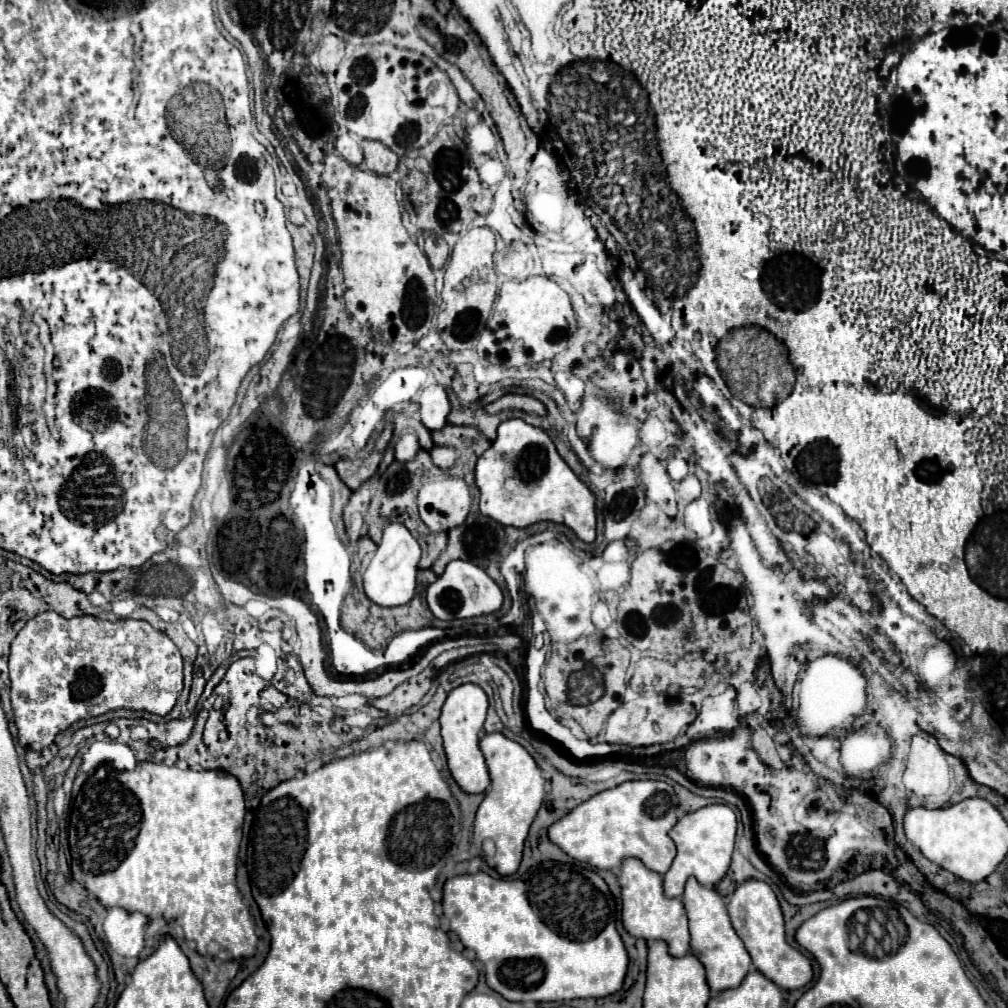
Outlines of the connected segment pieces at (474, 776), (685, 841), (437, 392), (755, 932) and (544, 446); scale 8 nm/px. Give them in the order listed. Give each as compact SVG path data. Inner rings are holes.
M462 684L448 694L444 708L442 708L442 716L440 716L448 768L452 772L452 778L458 782L458 786L468 794L484 792L490 786L490 774L484 762L484 754L478 746L480 732L486 720L486 712L488 712L486 692L478 684Z
M712 804L700 808L696 812L686 814L676 822L670 830L670 838L676 842L678 856L674 858L670 870L664 874L664 892L670 898L680 898L684 894L686 880L696 876L702 886L716 886L730 868L730 858L734 852L734 838L736 838L736 814L726 804Z
M428 386L420 394L420 418L428 430L442 430L448 422L450 402L444 386Z
M746 880L742 886L738 886L734 890L734 894L728 898L728 912L730 912L730 918L732 918L734 930L738 932L738 936L746 944L748 954L752 956L754 966L768 980L772 980L782 990L804 988L812 980L812 976L814 976L812 962L802 952L798 952L796 948L792 948L786 942L782 908L778 904L778 898L776 898L774 890L766 882Z
M512 418L500 424L498 438L478 458L476 484L480 488L480 512L504 526L526 528L540 520L566 524L586 543L596 538L596 498L556 452L550 436Z

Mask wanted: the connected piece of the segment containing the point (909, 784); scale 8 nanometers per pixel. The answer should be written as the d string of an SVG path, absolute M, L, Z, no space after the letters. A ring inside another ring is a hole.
M914 736L912 742L912 750L910 750L910 758L908 758L908 766L904 772L904 786L910 792L916 794L924 794L924 790L942 790L942 784L948 784L950 780L950 766L946 760L946 752L938 746L934 736Z

